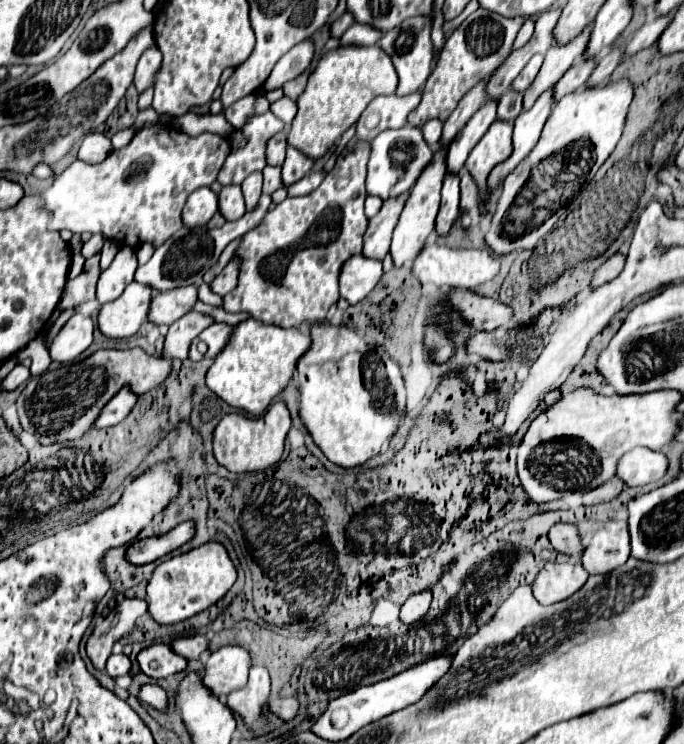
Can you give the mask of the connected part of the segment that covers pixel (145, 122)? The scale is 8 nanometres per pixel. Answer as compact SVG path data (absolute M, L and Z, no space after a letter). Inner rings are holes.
M152 106L147 109L140 111L134 123L134 127L139 130L144 127L154 126L159 121L159 114L152 108Z

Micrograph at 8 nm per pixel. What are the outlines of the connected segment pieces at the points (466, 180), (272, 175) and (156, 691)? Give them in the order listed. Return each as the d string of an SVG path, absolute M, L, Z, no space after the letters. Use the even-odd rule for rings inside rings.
M462 170L458 174L460 174L460 188L462 188L462 192L460 192L460 216L462 216L466 210L470 210L476 204L478 188L476 188L474 180L470 178L468 170Z
M266 166L266 168L262 170L262 176L264 176L262 194L272 194L276 188L282 186L282 180L280 180L280 166Z
M142 686L140 702L150 704L156 710L166 710L166 692L160 686Z

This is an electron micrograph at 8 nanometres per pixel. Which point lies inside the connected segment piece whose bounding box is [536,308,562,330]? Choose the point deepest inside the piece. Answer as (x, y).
(544, 320)

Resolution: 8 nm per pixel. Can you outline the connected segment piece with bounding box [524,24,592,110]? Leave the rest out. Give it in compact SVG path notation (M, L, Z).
M588 24L588 28L584 28L584 32L578 34L576 38L572 38L568 44L560 46L558 42L554 42L550 46L536 80L524 92L524 110L528 110L544 90L552 88L564 76L564 72L570 68L570 64L574 64L574 60L584 56L584 50L590 40L590 32L592 32L592 24Z

